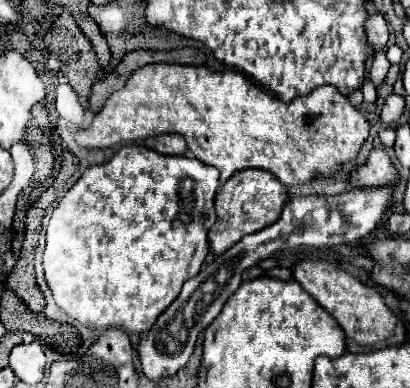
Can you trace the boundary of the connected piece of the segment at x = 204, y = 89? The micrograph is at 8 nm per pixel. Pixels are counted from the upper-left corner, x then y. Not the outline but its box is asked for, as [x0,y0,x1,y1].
[74,63,370,187]

